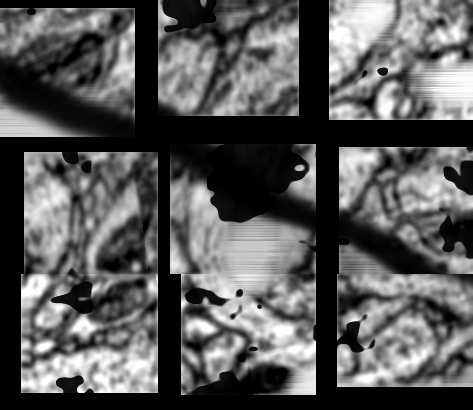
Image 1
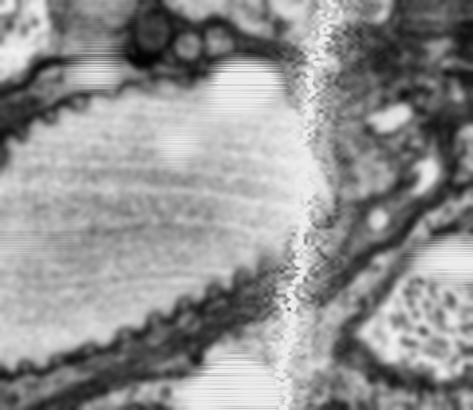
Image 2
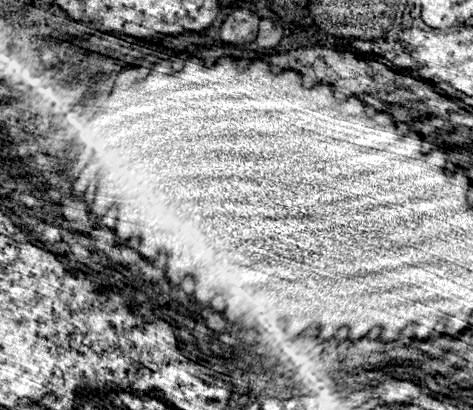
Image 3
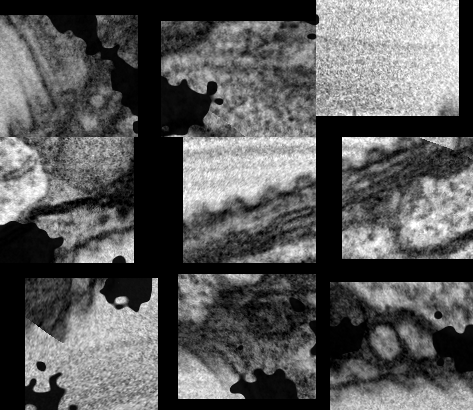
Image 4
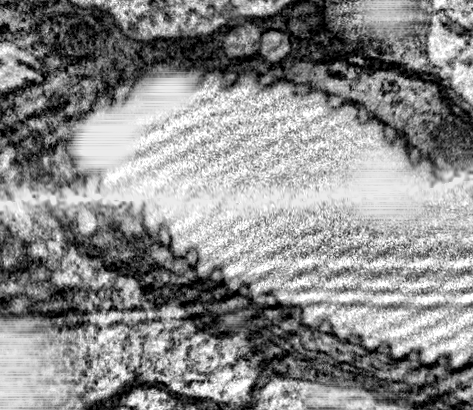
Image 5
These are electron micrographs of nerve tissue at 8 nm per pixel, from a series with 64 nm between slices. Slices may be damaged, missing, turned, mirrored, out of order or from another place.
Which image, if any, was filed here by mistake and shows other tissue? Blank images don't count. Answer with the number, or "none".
1

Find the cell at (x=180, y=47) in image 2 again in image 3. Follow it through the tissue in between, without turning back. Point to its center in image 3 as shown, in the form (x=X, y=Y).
(x=270, y=34)

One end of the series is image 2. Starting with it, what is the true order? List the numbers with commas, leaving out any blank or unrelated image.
2, 4, 5, 3

